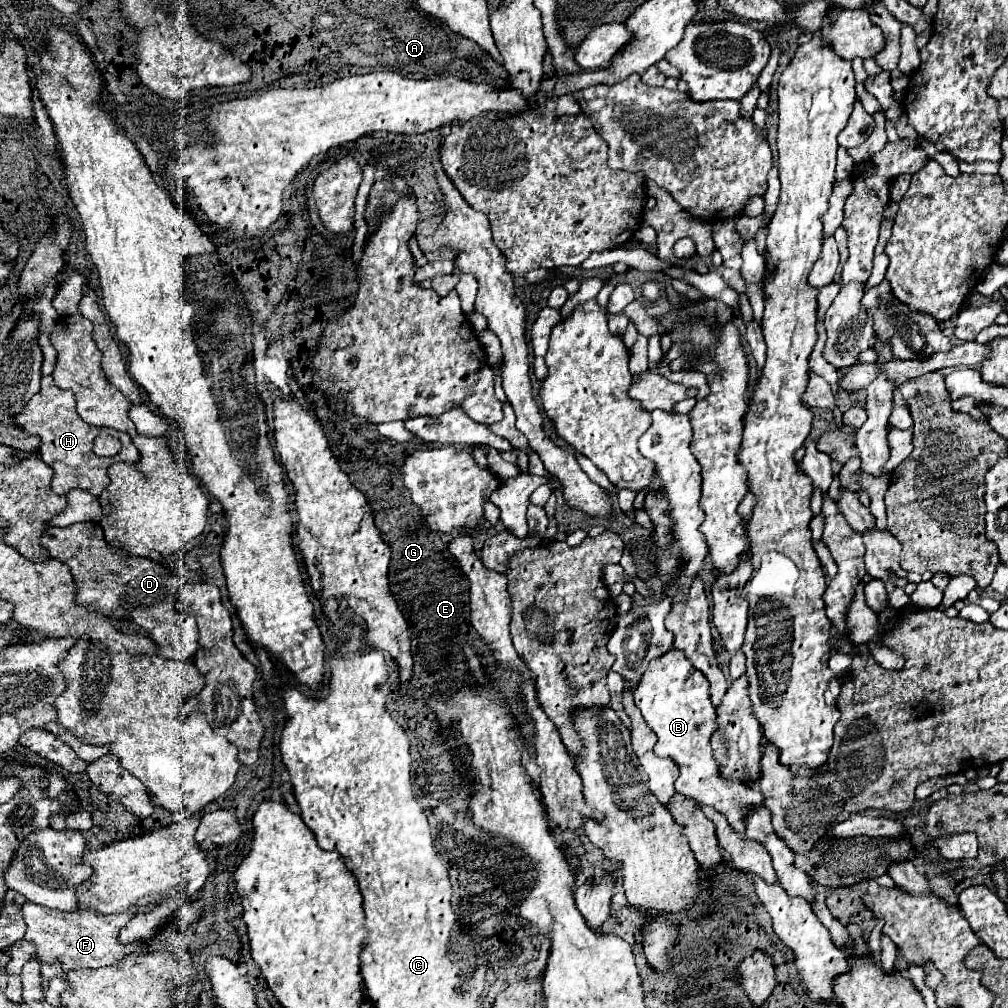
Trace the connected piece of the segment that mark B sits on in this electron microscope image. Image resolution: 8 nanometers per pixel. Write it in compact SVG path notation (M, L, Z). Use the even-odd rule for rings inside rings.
M669 650L663 658L655 658L643 674L643 682L633 692L635 704L641 710L647 726L657 734L655 754L671 758L679 766L679 778L675 790L685 798L691 798L703 806L711 806L727 816L733 830L745 836L745 818L751 810L763 804L763 794L759 786L743 786L743 782L727 782L719 770L715 770L715 760L711 754L709 738L717 730L715 726L715 708L709 700L707 678L699 674L687 662L681 650Z

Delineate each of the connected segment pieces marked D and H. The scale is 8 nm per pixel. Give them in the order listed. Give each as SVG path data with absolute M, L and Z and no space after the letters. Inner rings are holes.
M79 522L65 528L49 528L41 546L49 550L51 558L71 566L77 582L77 604L93 606L103 616L131 618L145 628L157 642L159 656L175 662L193 662L199 648L199 630L193 616L181 614L175 608L177 590L181 578L165 570L159 562L149 558L123 556L117 548L111 548L97 522Z
M43 376L41 390L27 402L23 408L23 414L17 414L13 420L19 428L27 430L29 434L35 434L41 438L41 460L53 468L51 478L51 490L59 496L65 496L67 492L79 488L93 496L101 496L101 492L109 486L109 466L115 462L129 462L135 466L139 462L139 450L135 448L133 440L119 430L113 428L95 428L81 420L81 416L75 410L75 396L69 390L61 390L55 386L51 376ZM99 434L109 434L121 440L121 452L111 458L101 458L93 452L93 440Z

